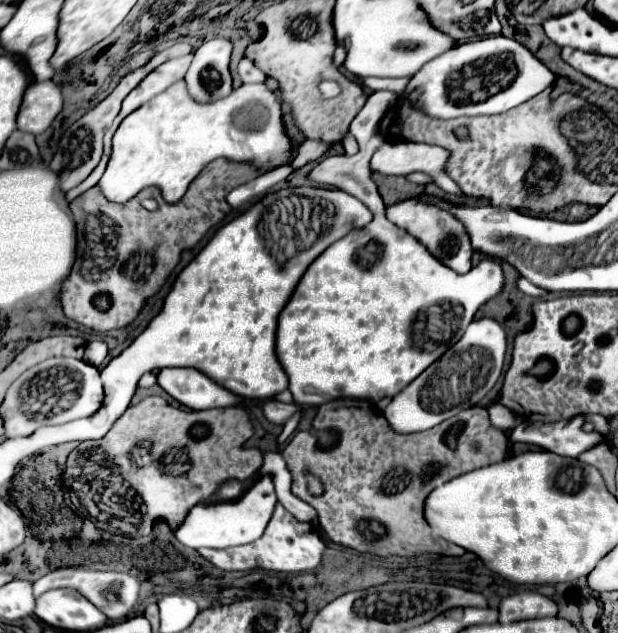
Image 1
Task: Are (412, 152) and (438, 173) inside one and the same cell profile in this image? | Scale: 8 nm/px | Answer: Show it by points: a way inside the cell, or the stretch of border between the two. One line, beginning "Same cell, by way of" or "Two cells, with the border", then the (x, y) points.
Same cell, by way of (424, 163)

